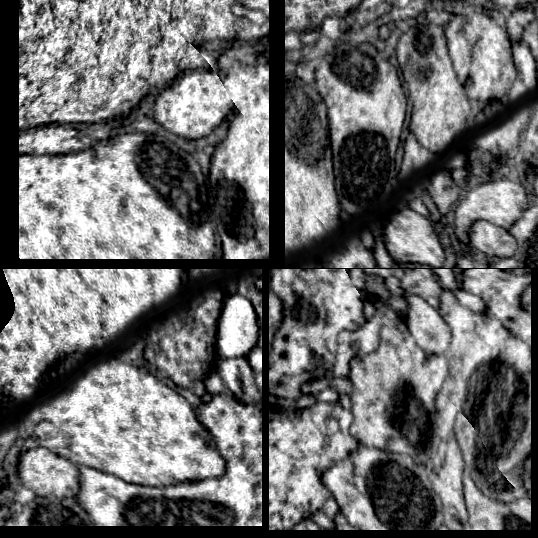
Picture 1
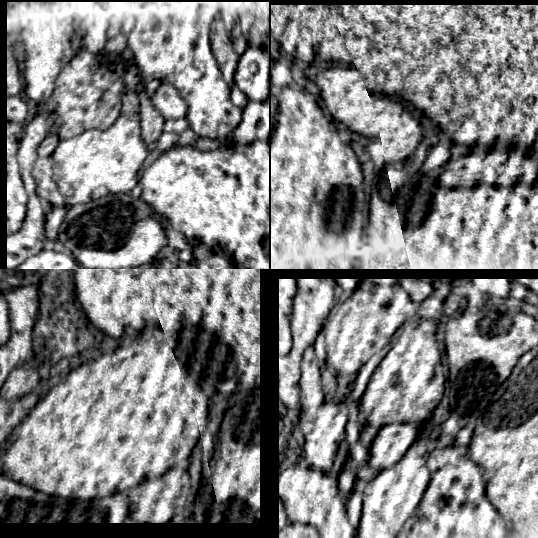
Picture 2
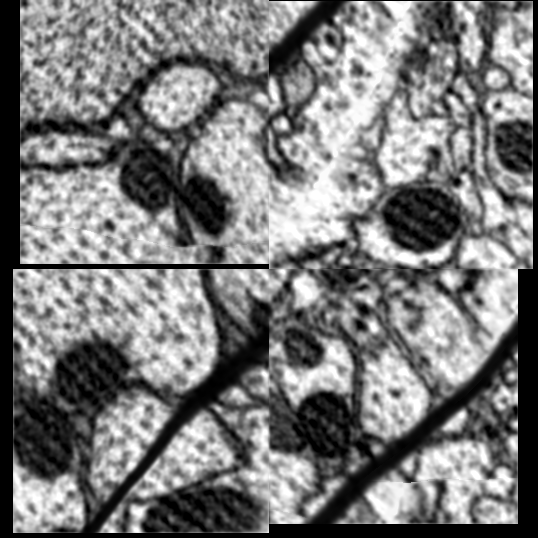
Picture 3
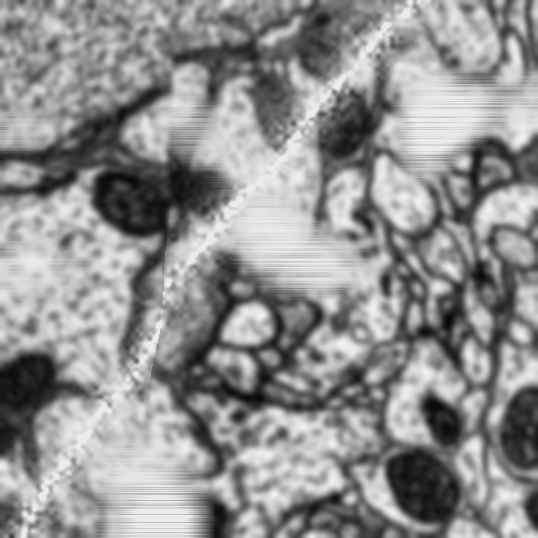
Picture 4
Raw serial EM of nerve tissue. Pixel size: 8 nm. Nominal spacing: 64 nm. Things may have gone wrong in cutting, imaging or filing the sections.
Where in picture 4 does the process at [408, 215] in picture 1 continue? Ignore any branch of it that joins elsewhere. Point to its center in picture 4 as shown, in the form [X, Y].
[439, 251]

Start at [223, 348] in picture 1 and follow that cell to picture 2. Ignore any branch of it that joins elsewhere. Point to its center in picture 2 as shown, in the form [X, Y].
[253, 75]

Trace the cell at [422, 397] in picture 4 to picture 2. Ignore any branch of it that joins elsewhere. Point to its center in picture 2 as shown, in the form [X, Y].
[92, 165]

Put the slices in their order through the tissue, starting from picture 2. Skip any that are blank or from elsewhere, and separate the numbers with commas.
2, 3, 4, 1

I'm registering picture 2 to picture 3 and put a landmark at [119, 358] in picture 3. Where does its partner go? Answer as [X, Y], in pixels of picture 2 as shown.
[184, 328]

